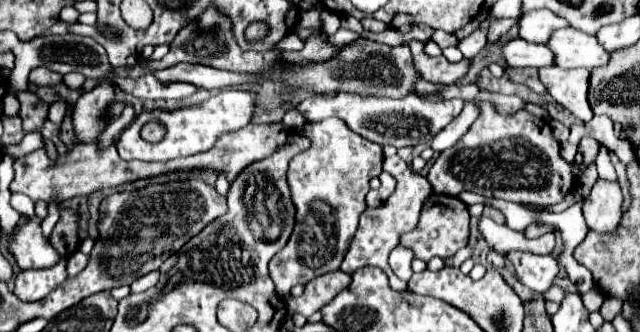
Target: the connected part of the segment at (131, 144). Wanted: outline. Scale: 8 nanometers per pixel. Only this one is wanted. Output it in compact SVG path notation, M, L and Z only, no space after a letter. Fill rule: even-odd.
M222 90L198 106L188 106L178 110L150 110L150 112L144 110L120 134L116 144L118 154L122 160L144 160L144 162L166 162L180 156L194 156L198 152L210 150L220 134L246 126L252 120L254 110L256 110L256 94L250 90ZM152 118L158 118L168 126L168 136L158 144L148 144L140 138L140 128L144 126L144 122Z

